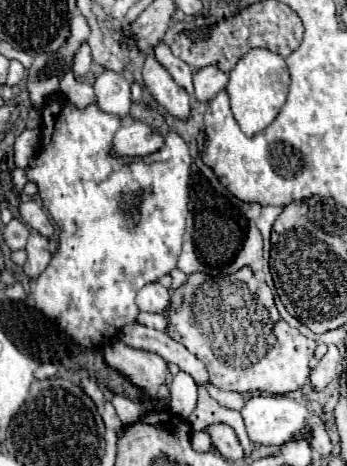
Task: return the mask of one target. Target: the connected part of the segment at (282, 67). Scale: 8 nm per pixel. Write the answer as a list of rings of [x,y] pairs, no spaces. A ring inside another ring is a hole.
[[[256,47],[240,57],[236,67],[230,71],[230,81],[226,91],[230,95],[232,113],[246,135],[260,133],[276,119],[280,107],[286,101],[288,83],[290,83],[290,75],[288,75],[286,61],[274,51],[266,47]]]

